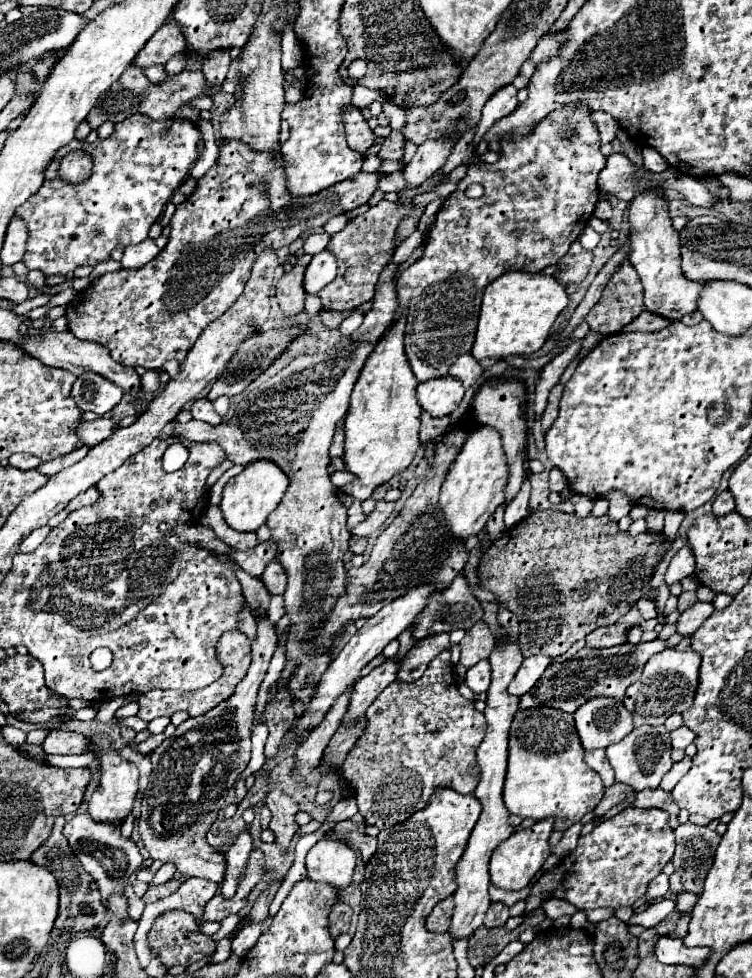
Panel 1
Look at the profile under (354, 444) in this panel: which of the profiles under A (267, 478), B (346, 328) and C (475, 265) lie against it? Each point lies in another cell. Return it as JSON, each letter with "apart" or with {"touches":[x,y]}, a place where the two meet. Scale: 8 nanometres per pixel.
{"A":"apart","B":"apart","C":{"touches":[404,349]}}

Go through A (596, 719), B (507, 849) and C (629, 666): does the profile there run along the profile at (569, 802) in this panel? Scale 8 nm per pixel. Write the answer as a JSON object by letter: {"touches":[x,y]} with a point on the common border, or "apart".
{"A":{"touches":[577,733]},"B":{"touches":[548,817]},"C":{"touches":[550,707]}}

